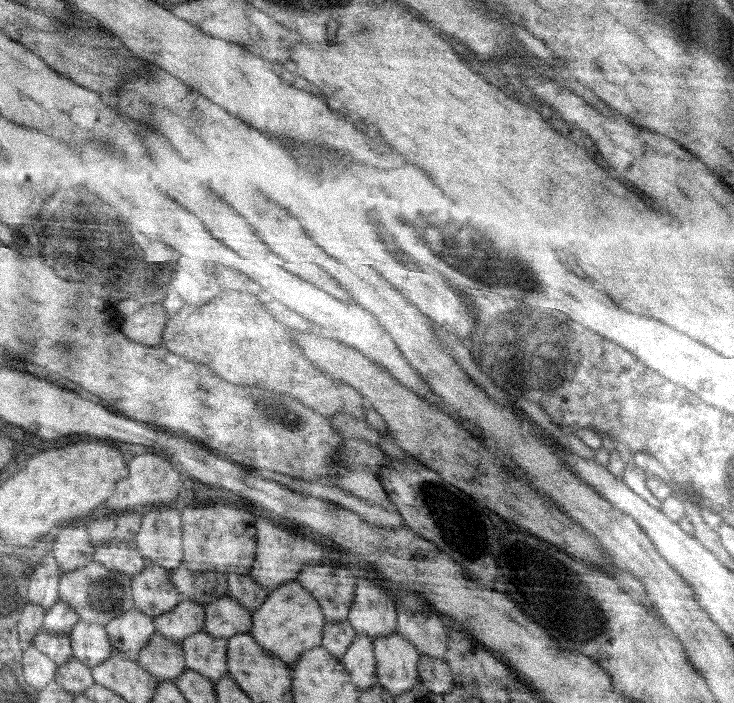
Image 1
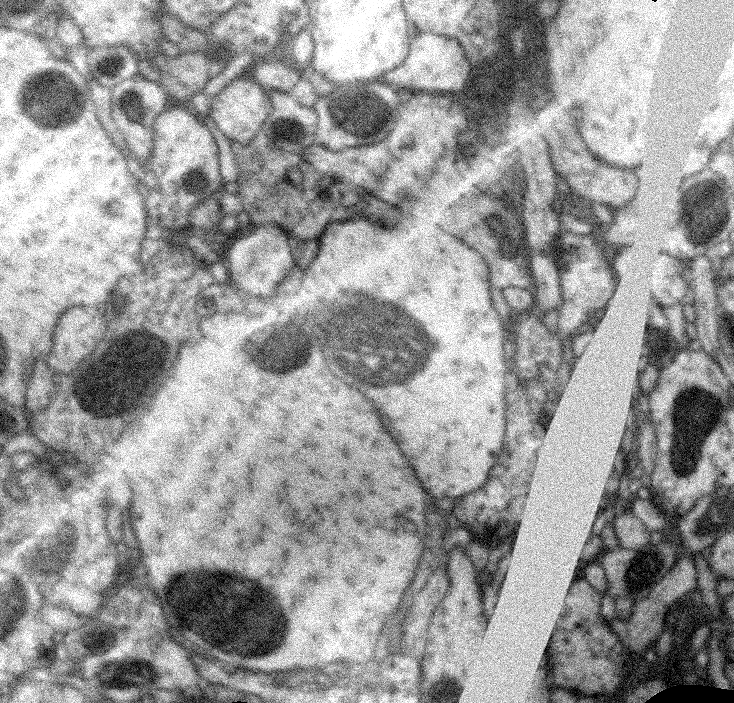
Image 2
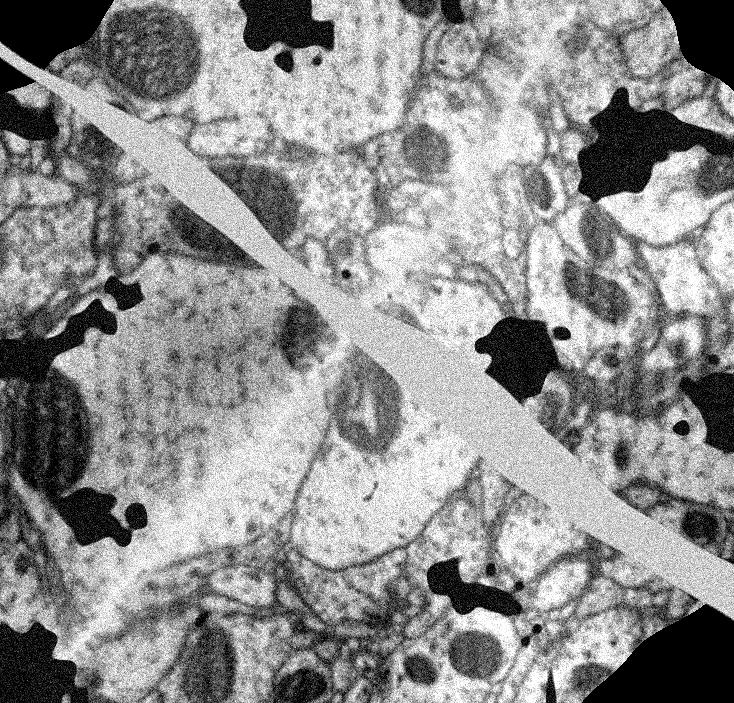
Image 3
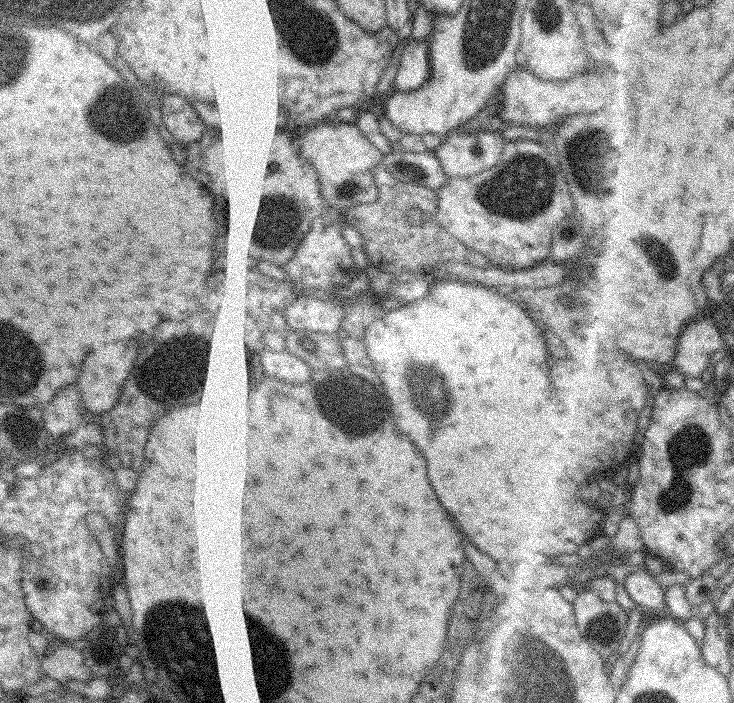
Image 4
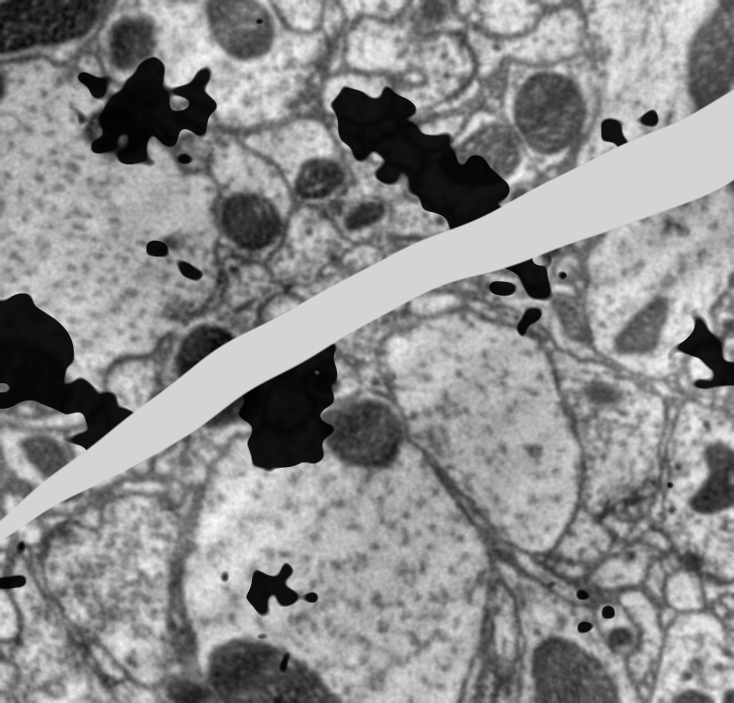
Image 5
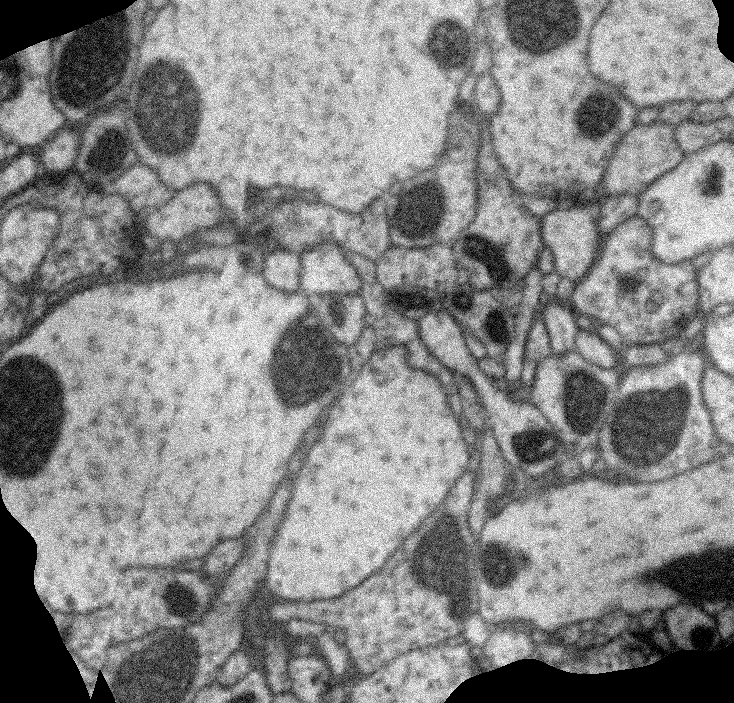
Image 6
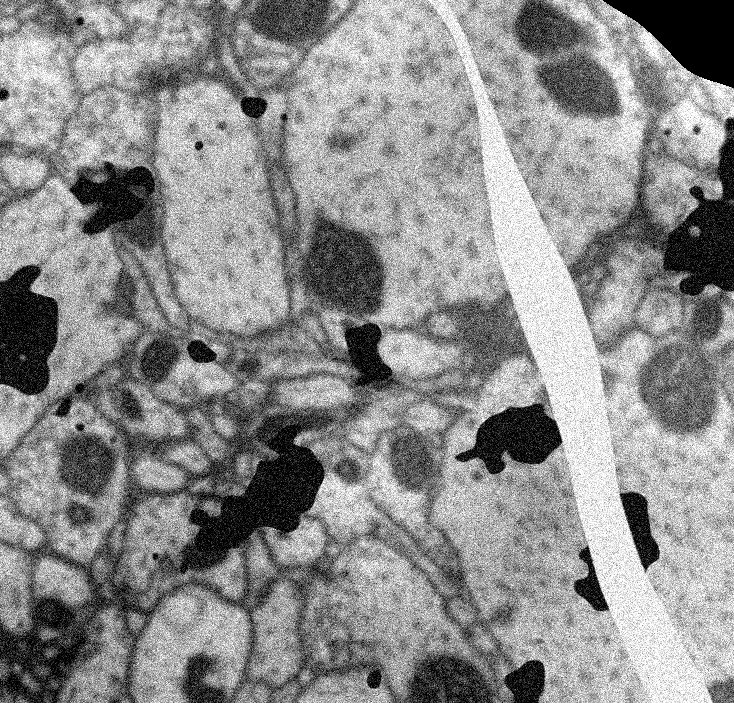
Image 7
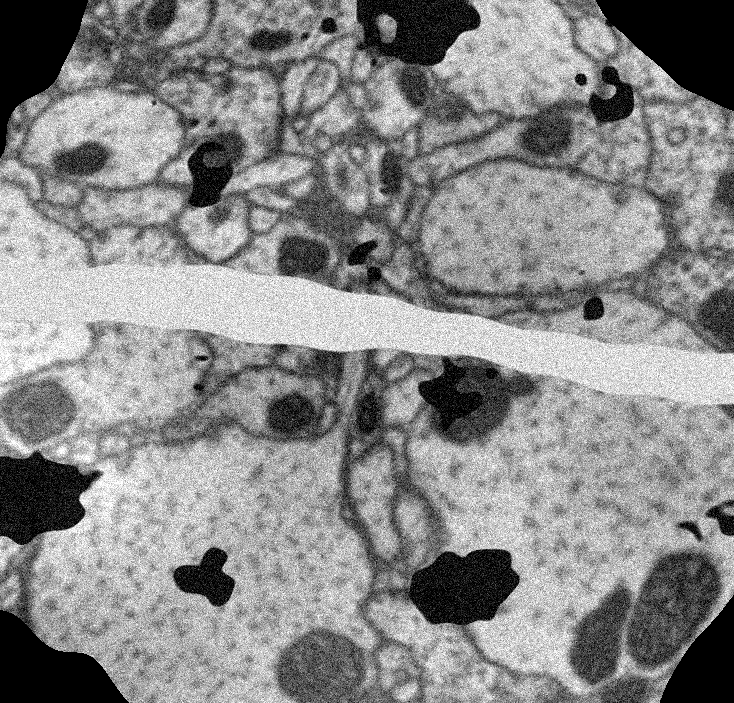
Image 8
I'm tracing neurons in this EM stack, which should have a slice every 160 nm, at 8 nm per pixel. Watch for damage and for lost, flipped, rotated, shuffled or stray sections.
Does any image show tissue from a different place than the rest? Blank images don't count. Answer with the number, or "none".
1

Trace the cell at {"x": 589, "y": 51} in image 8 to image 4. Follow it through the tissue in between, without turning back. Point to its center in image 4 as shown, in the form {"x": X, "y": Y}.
{"x": 697, "y": 344}

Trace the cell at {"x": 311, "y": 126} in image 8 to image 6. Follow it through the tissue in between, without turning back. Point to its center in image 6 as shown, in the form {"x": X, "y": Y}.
{"x": 538, "y": 348}

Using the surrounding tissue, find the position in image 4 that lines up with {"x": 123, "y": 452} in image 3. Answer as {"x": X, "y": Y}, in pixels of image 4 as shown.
{"x": 294, "y": 598}

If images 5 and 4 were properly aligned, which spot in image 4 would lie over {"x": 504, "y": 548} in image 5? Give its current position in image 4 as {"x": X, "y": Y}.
{"x": 489, "y": 562}

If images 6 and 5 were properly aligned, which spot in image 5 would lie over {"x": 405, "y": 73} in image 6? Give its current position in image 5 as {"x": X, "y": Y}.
{"x": 134, "y": 194}

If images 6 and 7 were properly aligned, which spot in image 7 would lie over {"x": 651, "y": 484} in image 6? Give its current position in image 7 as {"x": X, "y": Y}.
{"x": 48, "y": 430}

